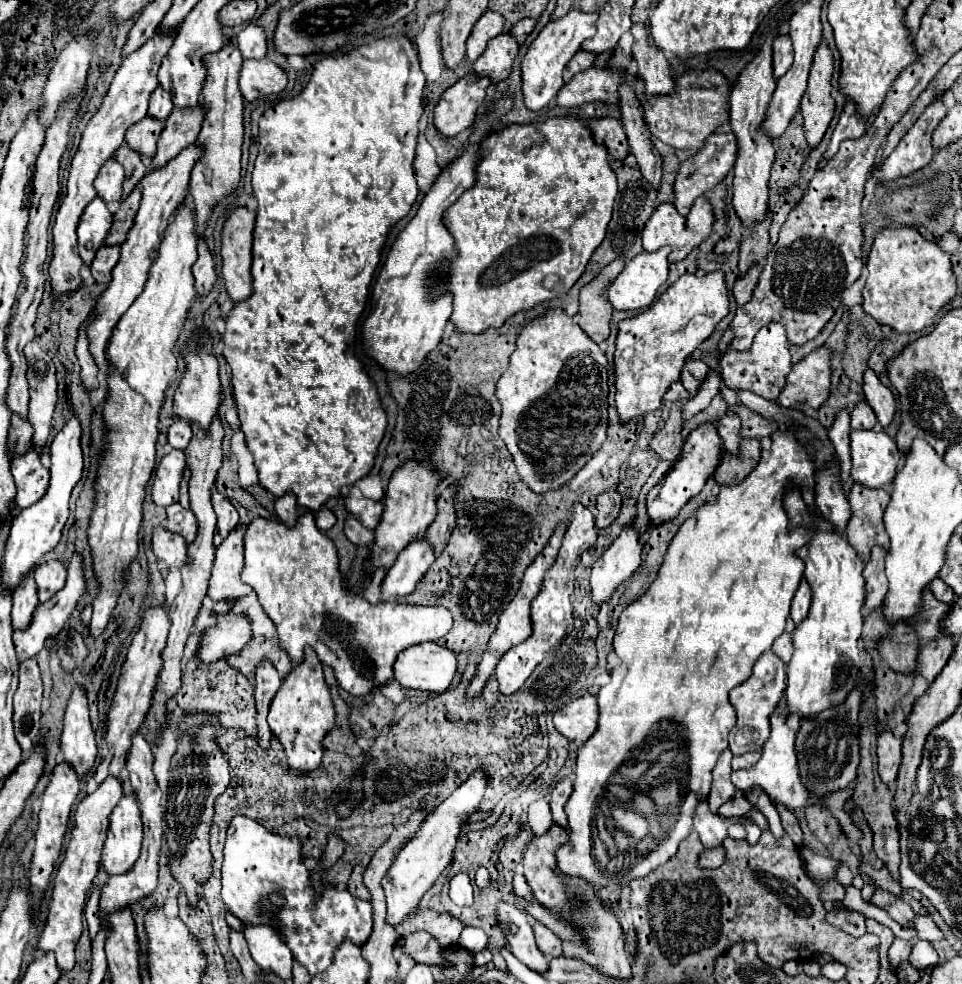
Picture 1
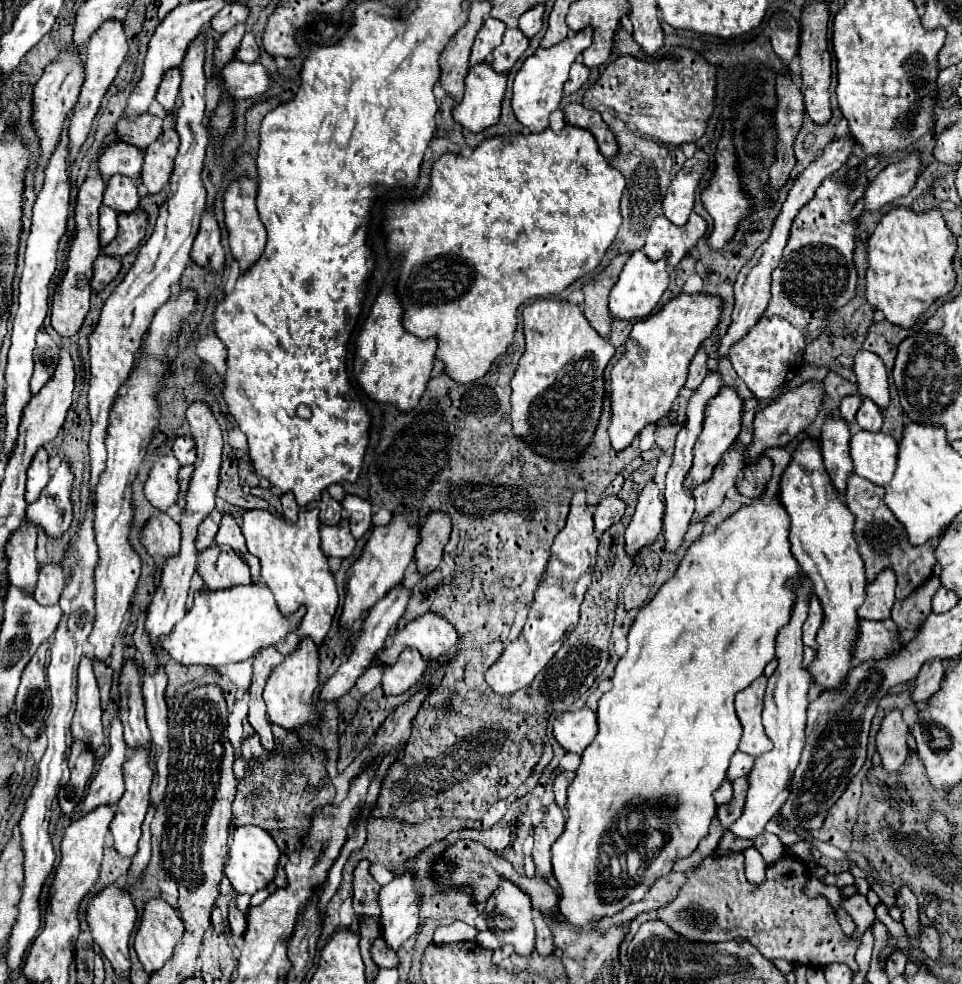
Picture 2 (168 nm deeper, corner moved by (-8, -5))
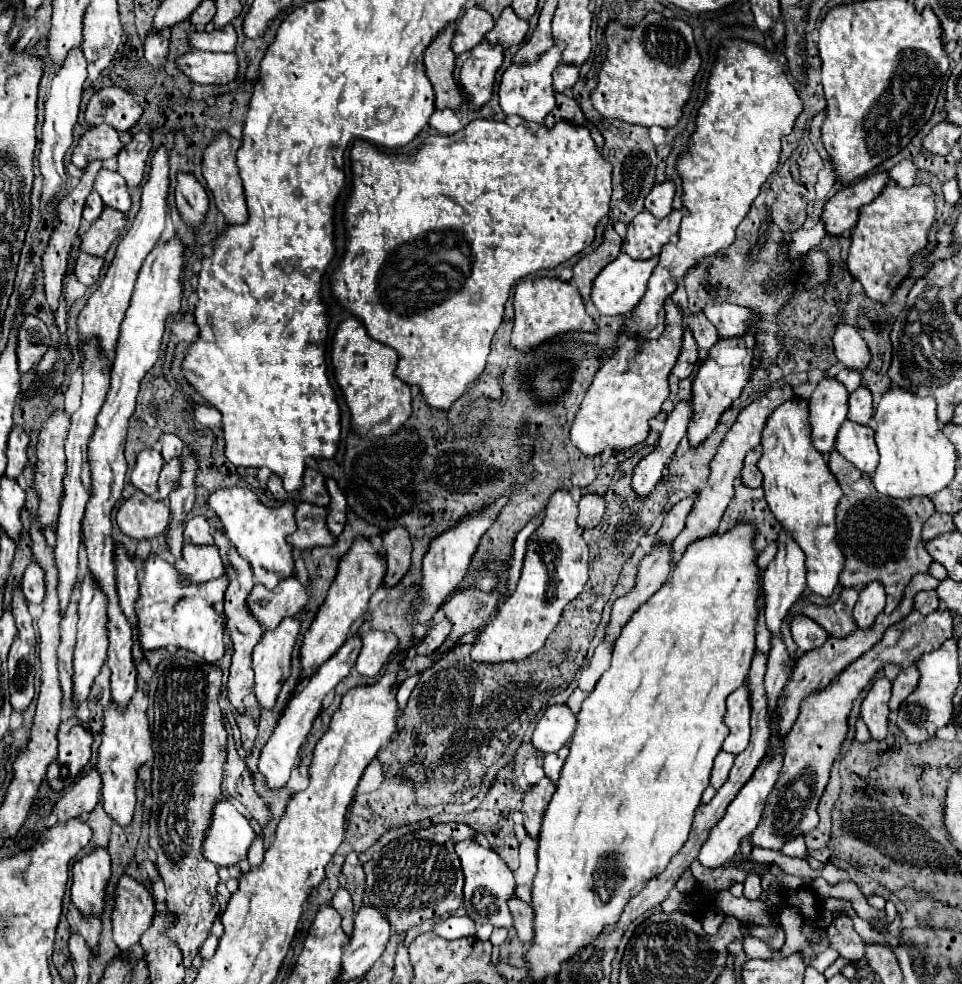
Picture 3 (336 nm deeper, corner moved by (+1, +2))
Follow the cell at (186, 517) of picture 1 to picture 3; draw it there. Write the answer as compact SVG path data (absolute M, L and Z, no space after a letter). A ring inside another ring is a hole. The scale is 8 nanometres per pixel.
M194 516L184 524L184 542L186 544L214 544L210 524L204 516Z

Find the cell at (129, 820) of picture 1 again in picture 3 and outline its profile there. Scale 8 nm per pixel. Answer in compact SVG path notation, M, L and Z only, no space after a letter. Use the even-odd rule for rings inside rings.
M116 702L104 708L104 728L102 728L102 744L98 748L98 770L102 776L102 796L104 796L104 810L106 814L116 820L120 826L128 826L134 814L136 804L136 770L144 762L152 762L154 750L148 730L146 712L138 710L132 702L124 710L118 710Z

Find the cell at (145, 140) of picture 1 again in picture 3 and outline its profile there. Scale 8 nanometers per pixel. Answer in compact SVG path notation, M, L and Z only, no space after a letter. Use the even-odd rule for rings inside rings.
M110 86L96 90L86 106L84 120L90 126L110 124L116 130L124 132L132 128L142 116L142 106L122 88Z

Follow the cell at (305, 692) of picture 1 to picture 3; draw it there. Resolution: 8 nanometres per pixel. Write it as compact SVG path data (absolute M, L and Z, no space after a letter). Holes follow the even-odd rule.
M284 618L284 622L280 622L280 626L276 626L276 630L266 628L260 642L254 648L254 654L252 654L252 666L254 666L254 672L256 672L254 696L260 702L260 706L266 708L266 710L274 708L278 692L282 688L282 682L290 674L290 658L292 658L292 648L294 648L298 630L300 630L300 622L296 618Z

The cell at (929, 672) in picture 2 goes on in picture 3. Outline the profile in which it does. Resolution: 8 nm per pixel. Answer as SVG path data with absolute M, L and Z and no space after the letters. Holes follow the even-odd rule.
M908 666L906 670L902 670L902 672L896 676L896 680L892 682L892 698L890 698L890 702L888 702L888 706L890 706L892 712L898 710L898 706L906 700L906 696L916 688L918 678L920 678L920 674L918 674L916 666Z

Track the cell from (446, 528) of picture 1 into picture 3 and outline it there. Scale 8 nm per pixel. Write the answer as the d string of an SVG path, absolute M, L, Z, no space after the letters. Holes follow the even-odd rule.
M394 528L384 534L380 556L384 556L384 560L388 564L388 570L384 576L386 588L396 586L402 580L402 576L408 572L410 552L412 552L412 542L404 528Z

